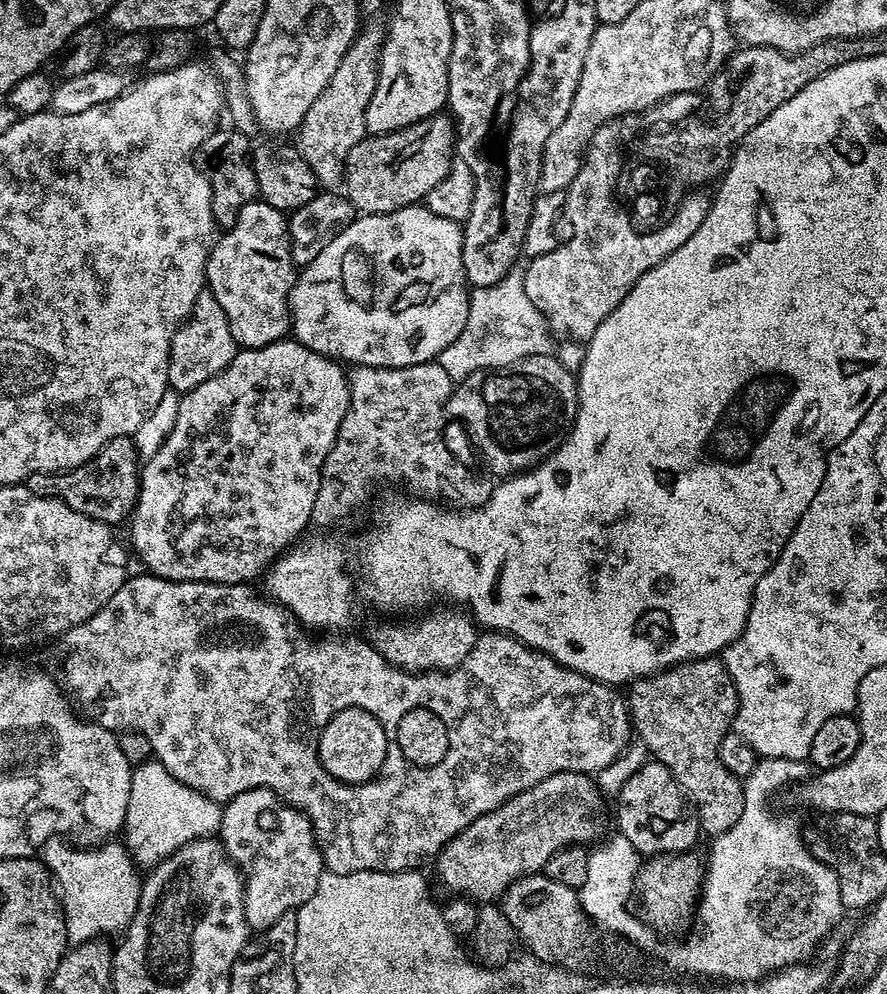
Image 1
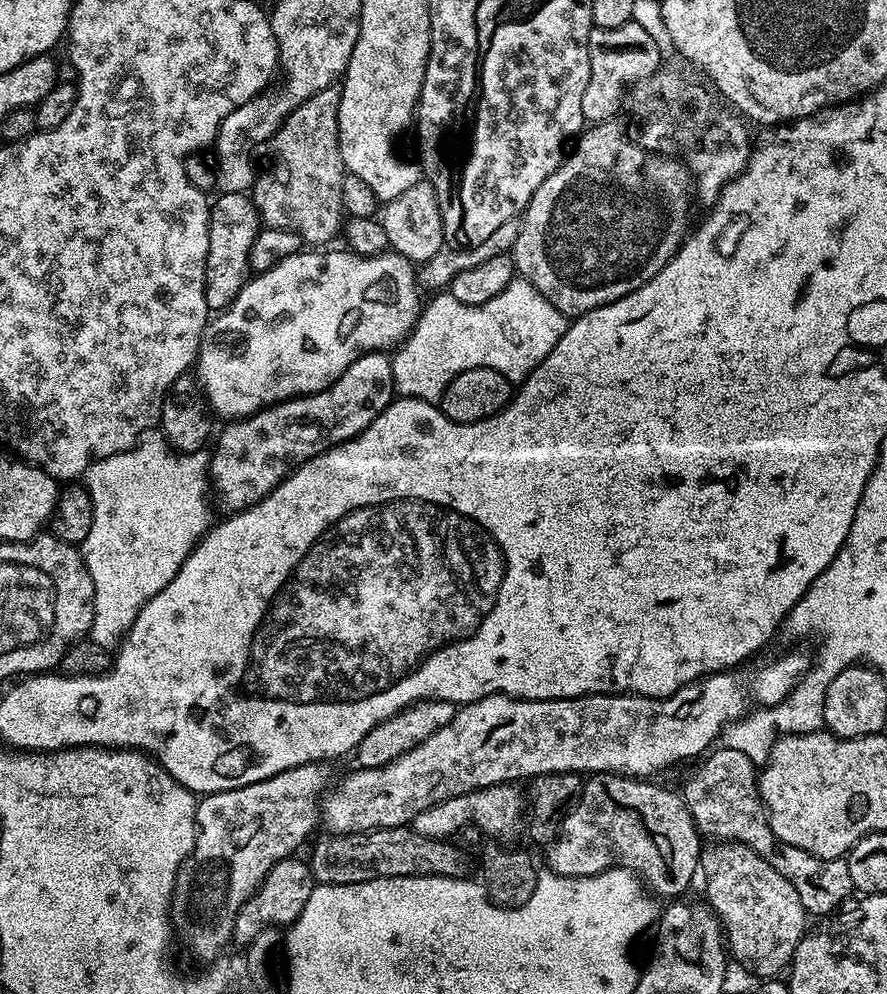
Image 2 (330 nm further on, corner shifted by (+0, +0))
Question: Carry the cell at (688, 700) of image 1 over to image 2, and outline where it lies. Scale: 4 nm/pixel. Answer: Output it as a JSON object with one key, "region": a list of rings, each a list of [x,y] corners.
{"region":[[[735,842],[709,844],[712,845],[709,848],[707,845],[700,853],[699,871],[702,880],[704,876],[704,892],[709,900],[707,903],[726,929],[726,948],[731,959],[735,963],[737,960],[746,971],[753,972],[756,978],[779,977],[791,965],[792,955],[806,934],[806,913],[802,898],[798,898],[798,890],[794,890],[794,886],[790,886],[790,882],[786,882],[786,878],[782,878],[782,874],[778,874],[778,870],[774,870],[774,866],[770,866],[770,862],[760,857],[750,846]]]}

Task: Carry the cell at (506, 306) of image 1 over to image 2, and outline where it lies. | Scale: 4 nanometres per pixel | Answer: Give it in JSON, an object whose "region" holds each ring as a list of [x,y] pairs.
{"region":[[[514,278],[490,302],[482,302],[478,306],[466,306],[466,302],[458,302],[451,291],[440,290],[432,301],[423,305],[420,316],[416,320],[408,339],[395,349],[392,361],[392,377],[396,387],[395,395],[409,400],[439,401],[444,395],[446,386],[458,374],[475,368],[489,368],[500,372],[513,386],[519,385],[530,372],[539,366],[558,346],[558,338],[566,334],[570,323],[569,317],[562,315],[554,305],[544,297],[532,283],[523,278]]]}

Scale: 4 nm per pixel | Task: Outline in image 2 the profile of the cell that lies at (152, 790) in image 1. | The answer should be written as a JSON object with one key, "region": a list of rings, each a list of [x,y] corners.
{"region":[[[149,430],[136,441],[134,448],[129,448],[128,451],[119,452],[113,456],[107,456],[104,460],[93,460],[87,472],[84,473],[82,480],[87,487],[94,506],[94,518],[90,522],[90,534],[86,534],[82,545],[84,565],[94,582],[94,618],[92,619],[90,639],[97,643],[98,646],[112,650],[123,641],[124,637],[134,626],[142,606],[146,606],[146,602],[150,602],[150,598],[154,598],[154,594],[158,594],[158,590],[162,590],[171,582],[174,574],[178,574],[182,562],[186,562],[188,555],[196,549],[196,545],[200,543],[200,539],[208,531],[210,521],[208,521],[208,506],[204,502],[204,488],[206,492],[210,484],[210,456],[204,450],[199,452],[178,452],[169,444],[168,439],[164,437],[163,431]]]}

